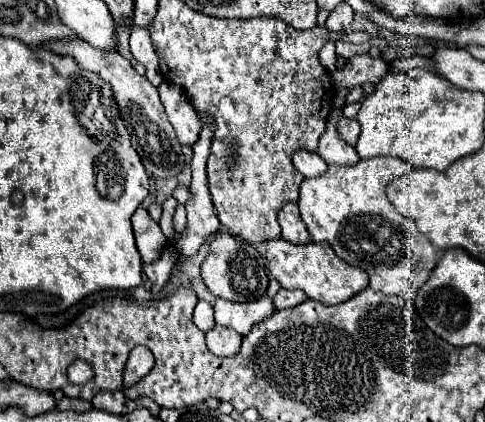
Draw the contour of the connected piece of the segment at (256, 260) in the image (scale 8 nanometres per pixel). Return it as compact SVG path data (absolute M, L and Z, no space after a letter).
M217 231L209 245L209 255L201 263L201 279L209 287L215 297L223 297L227 301L255 301L265 295L269 285L269 273L265 263L259 257L259 251L253 245L241 243L227 231Z

